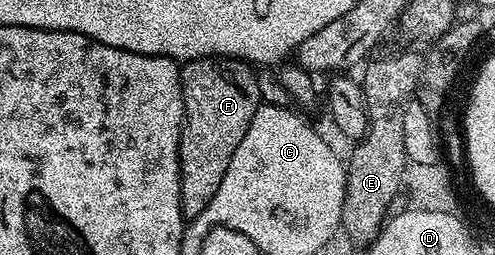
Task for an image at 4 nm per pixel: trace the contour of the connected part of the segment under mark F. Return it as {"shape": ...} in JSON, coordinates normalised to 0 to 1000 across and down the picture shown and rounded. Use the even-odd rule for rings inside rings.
{"shape":[[[455,224],[386,231],[370,243],[364,275],[376,459],[368,486],[368,533],[360,573],[360,643],[364,647],[368,835],[378,863],[388,863],[412,824],[420,788],[428,788],[436,741],[444,741],[444,710],[453,710],[453,678],[461,667],[461,631],[469,631],[485,553],[493,553],[493,522],[501,522],[501,490],[509,490],[509,459],[521,439],[529,384],[525,349],[519,345],[519,275],[491,235]]]}

